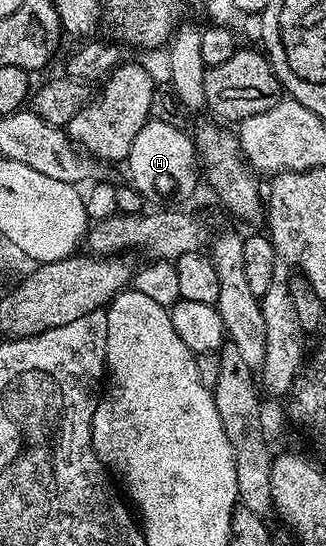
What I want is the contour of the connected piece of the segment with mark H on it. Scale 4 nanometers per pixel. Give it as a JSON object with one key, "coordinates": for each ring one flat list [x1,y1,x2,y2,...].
{"coordinates":[[152,118,141,125,137,137,133,137,133,145,129,145,125,166,131,174,130,182,144,197,160,195,171,199,174,195,191,195,201,183,201,160,194,138,187,133,182,127]]}

